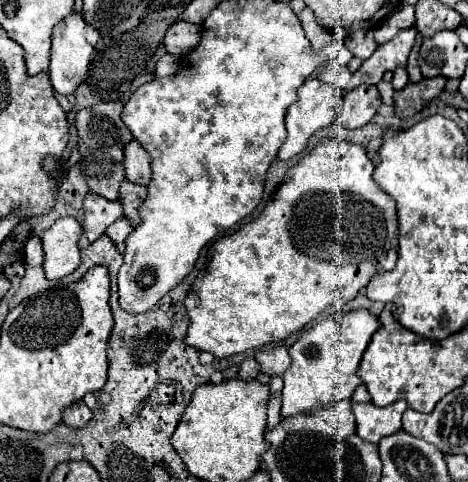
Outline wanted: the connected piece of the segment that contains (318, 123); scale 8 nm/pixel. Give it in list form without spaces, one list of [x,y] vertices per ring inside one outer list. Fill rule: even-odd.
[[[308,78],[300,88],[298,88],[298,100],[288,106],[288,112],[286,112],[286,130],[288,130],[288,136],[286,136],[286,142],[280,146],[278,150],[278,160],[288,160],[296,154],[300,154],[304,150],[304,146],[308,144],[308,138],[332,124],[338,116],[338,110],[340,110],[340,98],[338,98],[338,90],[330,84],[324,84],[320,82],[318,78]]]

